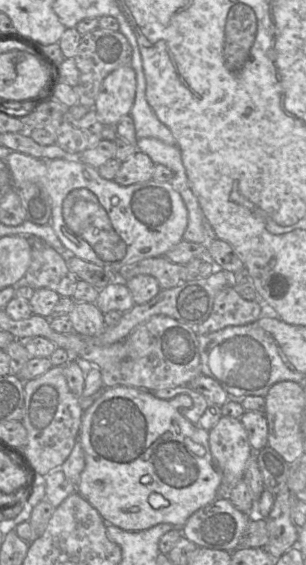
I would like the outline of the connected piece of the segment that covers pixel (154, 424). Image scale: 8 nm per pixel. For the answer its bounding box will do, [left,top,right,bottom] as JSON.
[76,386,221,531]

